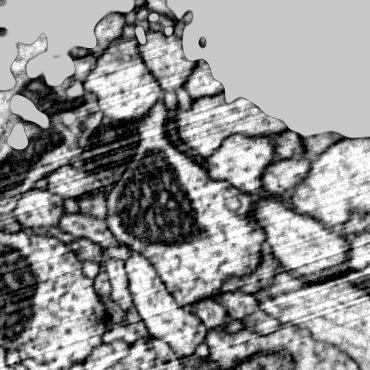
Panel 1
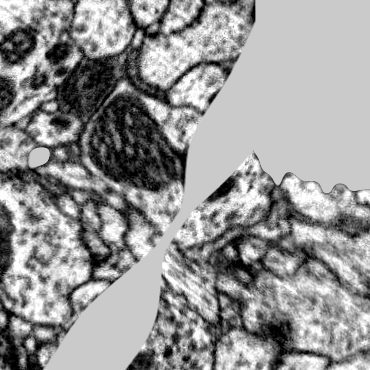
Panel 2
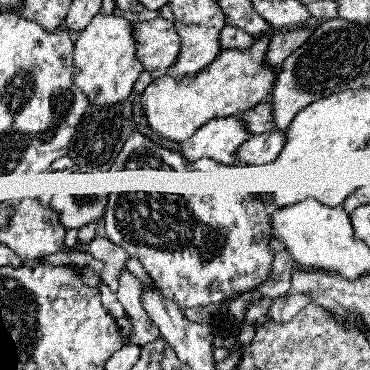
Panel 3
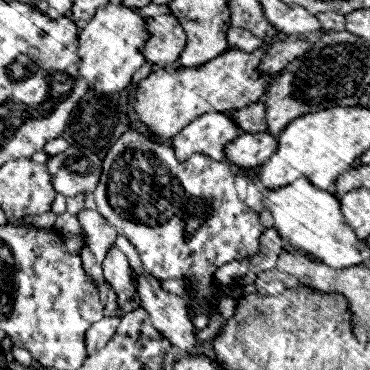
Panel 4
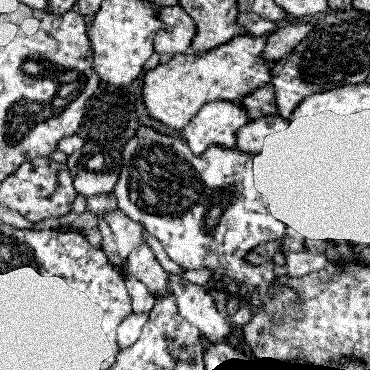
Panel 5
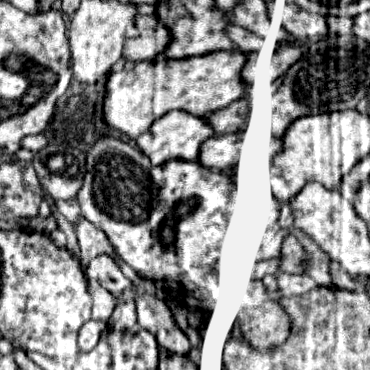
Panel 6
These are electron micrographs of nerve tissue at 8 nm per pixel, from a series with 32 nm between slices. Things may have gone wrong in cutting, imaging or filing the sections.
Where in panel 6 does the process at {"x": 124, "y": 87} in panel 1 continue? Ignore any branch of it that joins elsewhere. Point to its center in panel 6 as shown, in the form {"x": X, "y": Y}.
{"x": 96, "y": 40}

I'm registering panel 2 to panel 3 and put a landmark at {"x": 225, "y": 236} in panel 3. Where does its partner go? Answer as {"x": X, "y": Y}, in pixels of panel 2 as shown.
{"x": 235, "y": 182}

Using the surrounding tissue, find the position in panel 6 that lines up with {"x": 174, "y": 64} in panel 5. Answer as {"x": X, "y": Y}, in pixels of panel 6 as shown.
{"x": 140, "y": 70}

